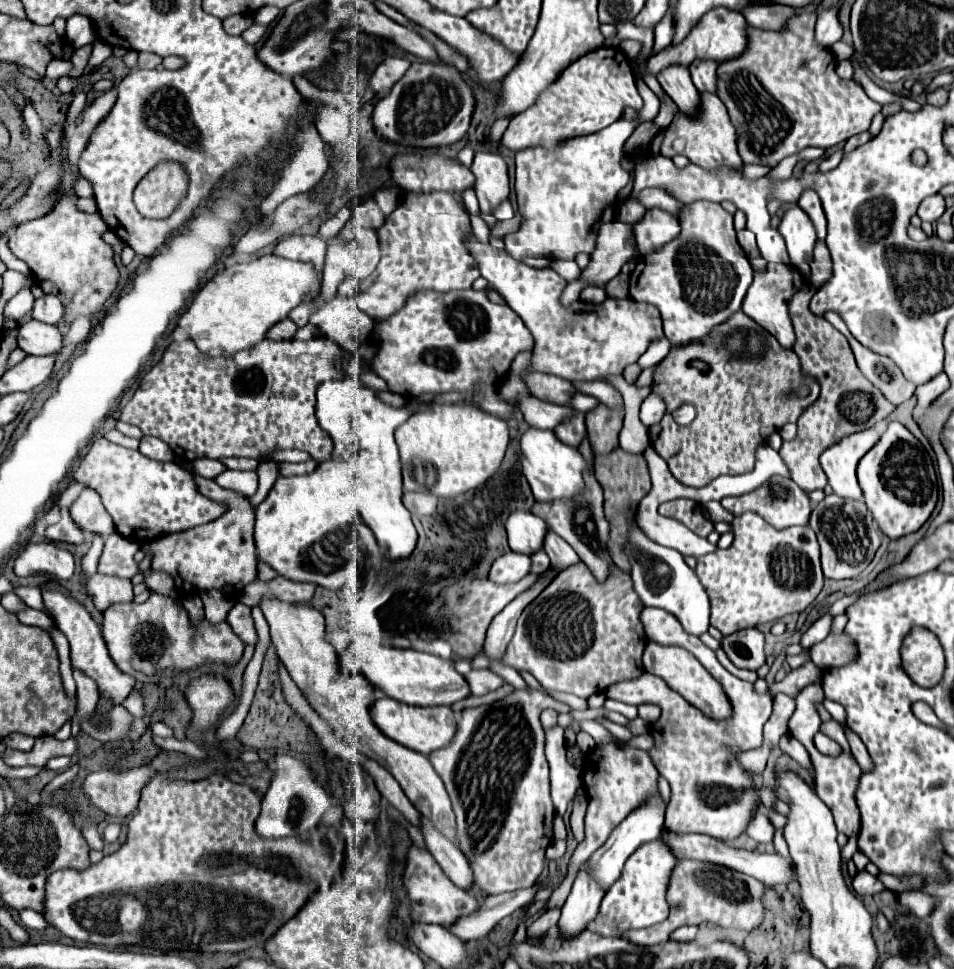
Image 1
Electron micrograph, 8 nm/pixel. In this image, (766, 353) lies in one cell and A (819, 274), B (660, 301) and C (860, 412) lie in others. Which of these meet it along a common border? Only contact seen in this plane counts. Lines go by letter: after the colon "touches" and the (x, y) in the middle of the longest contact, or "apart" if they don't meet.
A: apart
B: touches (720, 323)
C: touches (809, 375)

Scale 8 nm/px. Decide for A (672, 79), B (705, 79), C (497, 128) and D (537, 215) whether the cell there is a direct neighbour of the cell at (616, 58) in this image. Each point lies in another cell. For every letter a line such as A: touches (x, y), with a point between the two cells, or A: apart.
A: apart
B: apart
C: touches (505, 129)
D: touches (567, 138)

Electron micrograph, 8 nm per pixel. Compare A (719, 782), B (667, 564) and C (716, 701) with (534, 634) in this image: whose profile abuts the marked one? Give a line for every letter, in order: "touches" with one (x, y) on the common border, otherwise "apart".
A: touches (624, 680)
B: touches (635, 591)
C: touches (641, 657)

